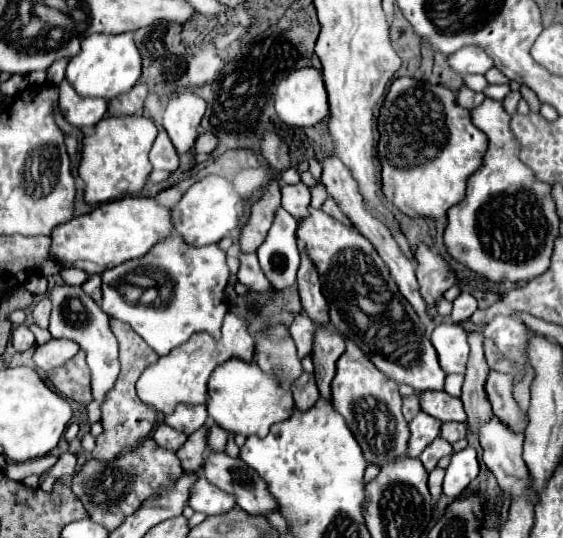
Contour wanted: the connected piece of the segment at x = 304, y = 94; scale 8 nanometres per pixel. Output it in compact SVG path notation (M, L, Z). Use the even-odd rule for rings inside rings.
M315 67L289 73L275 91L275 111L285 125L309 127L319 123L327 111L327 93Z

